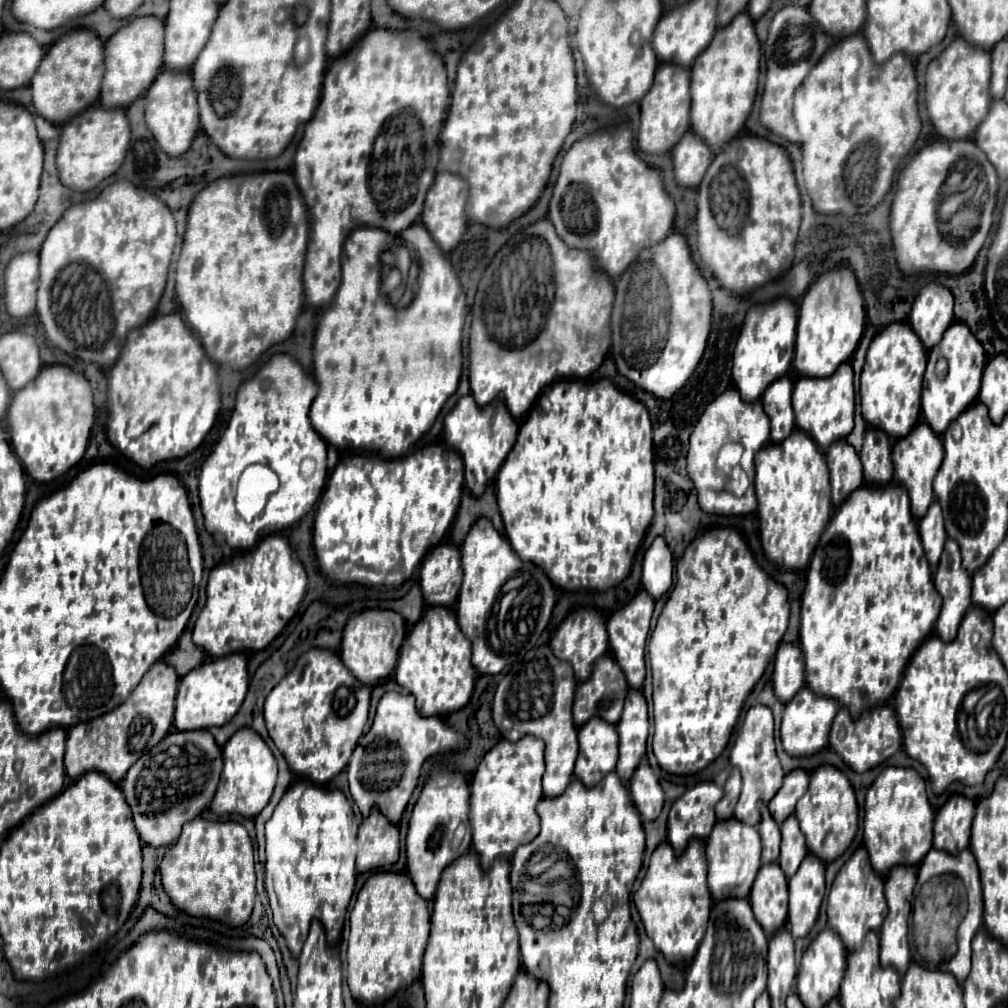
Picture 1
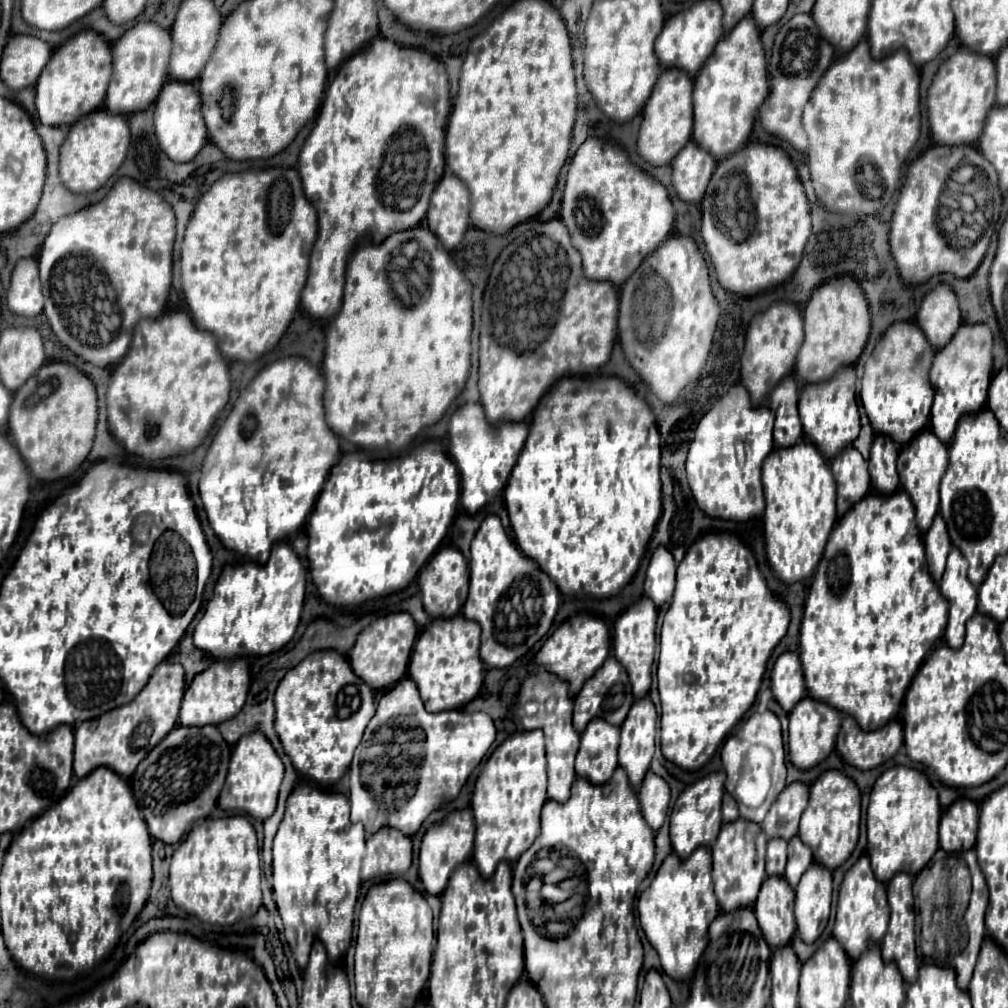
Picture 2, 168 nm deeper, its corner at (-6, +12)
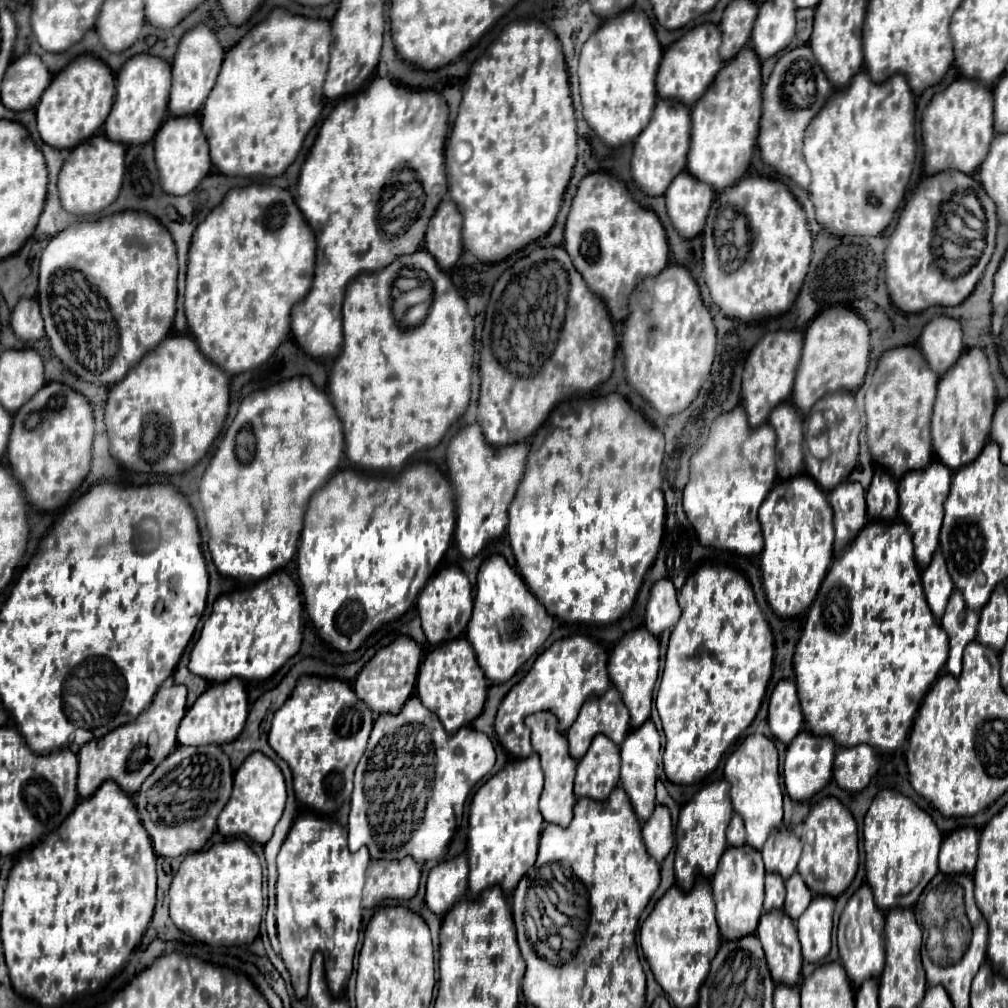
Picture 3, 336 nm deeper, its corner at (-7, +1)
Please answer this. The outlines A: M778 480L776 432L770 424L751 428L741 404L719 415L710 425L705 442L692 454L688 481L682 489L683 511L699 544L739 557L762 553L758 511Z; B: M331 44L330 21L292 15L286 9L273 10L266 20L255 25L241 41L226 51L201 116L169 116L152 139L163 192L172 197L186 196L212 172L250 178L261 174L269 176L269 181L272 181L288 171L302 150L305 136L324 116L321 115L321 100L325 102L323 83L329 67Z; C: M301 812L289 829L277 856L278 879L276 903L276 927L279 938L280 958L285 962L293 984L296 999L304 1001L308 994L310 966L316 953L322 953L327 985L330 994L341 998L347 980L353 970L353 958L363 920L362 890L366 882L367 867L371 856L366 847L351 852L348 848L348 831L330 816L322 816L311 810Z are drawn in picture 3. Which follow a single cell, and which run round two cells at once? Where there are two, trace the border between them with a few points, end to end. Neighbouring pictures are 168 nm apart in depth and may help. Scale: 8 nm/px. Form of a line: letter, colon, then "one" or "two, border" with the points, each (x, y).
A: one
B: two, border (199, 116), (201, 130), (206, 138), (213, 171)
C: one

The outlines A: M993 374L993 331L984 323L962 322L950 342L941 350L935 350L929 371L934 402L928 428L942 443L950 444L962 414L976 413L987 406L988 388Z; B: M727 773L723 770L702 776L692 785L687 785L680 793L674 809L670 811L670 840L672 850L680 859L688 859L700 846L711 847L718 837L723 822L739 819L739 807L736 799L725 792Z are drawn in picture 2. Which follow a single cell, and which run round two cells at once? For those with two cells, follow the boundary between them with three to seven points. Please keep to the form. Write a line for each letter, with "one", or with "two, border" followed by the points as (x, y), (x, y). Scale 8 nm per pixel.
A: one
B: two, border (725, 792), (722, 795), (720, 805), (723, 821)

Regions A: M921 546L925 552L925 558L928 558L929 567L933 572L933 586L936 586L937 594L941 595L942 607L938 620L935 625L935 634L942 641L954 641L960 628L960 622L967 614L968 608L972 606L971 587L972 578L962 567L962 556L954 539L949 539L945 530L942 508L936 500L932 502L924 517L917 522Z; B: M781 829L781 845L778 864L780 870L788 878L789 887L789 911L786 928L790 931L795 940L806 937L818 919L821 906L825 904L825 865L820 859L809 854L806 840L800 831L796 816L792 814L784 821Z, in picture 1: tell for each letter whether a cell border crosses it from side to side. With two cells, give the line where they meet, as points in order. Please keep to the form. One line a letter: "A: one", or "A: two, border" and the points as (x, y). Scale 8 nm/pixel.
A: two, border (948, 538), (943, 544), (938, 566), (934, 572)
B: two, border (808, 853), (797, 870), (788, 878)

